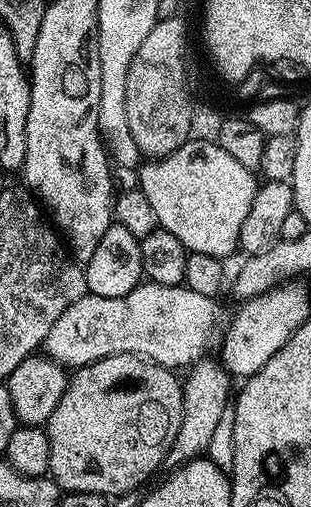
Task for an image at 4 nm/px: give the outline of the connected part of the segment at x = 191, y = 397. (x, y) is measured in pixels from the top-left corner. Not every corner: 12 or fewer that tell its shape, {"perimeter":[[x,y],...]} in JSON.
{"perimeter":[[201,358],[182,382],[177,468],[207,453],[231,399],[232,375]]}

